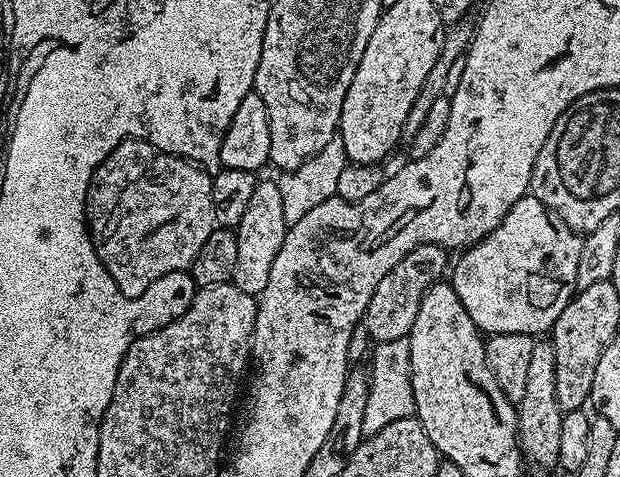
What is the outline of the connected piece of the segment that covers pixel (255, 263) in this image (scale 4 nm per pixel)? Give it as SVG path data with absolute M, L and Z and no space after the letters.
M260 179L235 232L237 266L233 269L231 283L237 286L237 290L256 298L263 293L269 282L269 270L273 270L273 258L277 258L277 250L281 250L285 242L288 227L285 222L285 206L281 206L281 190L278 183L274 179Z

